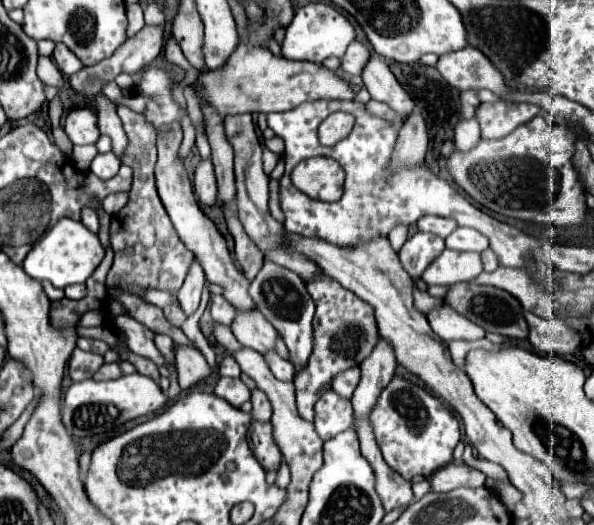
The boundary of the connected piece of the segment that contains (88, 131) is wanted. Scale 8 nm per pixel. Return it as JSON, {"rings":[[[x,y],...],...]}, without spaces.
{"rings":[[[75,109],[65,119],[65,133],[73,145],[93,145],[99,139],[99,129],[95,125],[93,109]]]}

